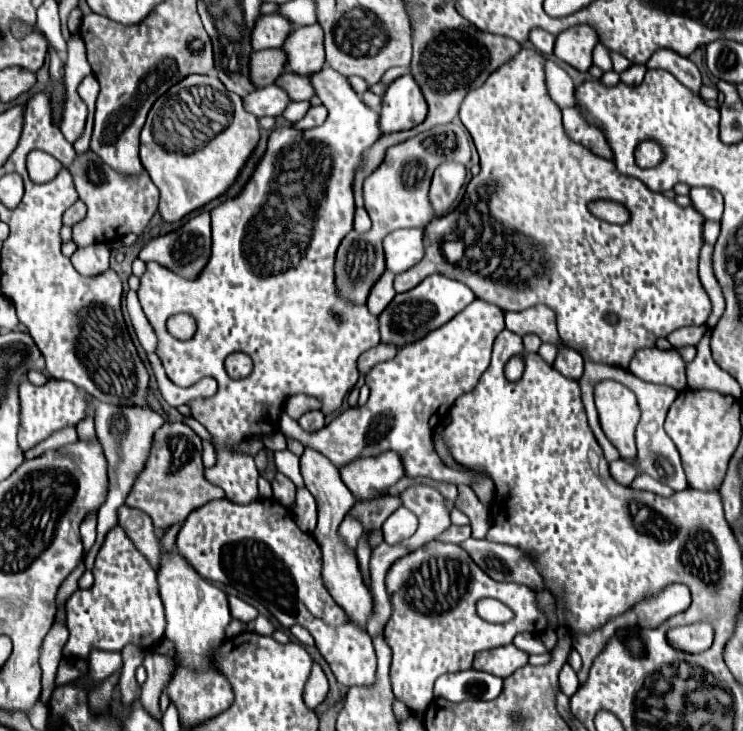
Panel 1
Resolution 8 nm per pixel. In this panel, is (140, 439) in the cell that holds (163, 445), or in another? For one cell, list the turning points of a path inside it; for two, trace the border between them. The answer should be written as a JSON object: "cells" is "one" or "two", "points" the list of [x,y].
{"cells":"two","points":[[125,505],[126,498],[133,488],[138,472],[145,468],[145,461],[153,444],[153,435],[158,431],[158,428],[162,427],[166,420]]}

